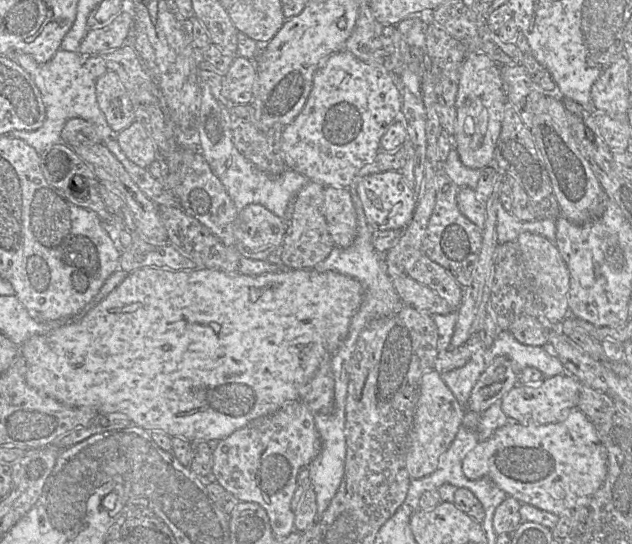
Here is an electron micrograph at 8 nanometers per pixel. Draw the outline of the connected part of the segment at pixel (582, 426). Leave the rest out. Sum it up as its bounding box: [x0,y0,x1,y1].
[462,409,607,517]

